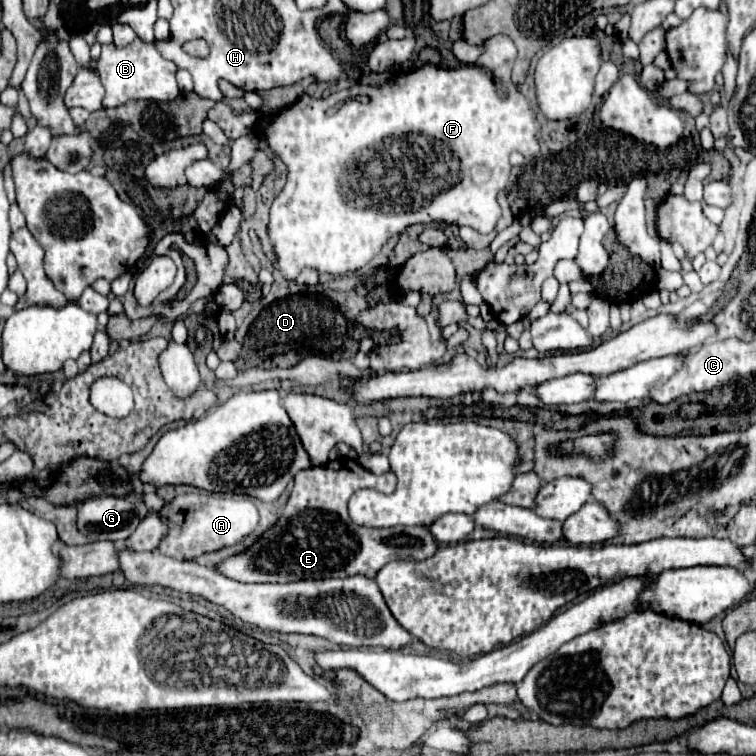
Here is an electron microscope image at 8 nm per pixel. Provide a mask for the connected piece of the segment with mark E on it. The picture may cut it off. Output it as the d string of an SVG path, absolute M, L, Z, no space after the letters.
M339 458L335 462L327 462L321 466L313 466L307 470L301 470L295 476L295 486L289 496L289 502L279 518L279 522L267 530L245 554L227 558L219 564L219 570L237 582L297 582L297 580L323 580L323 578L347 578L347 576L367 576L375 578L377 572L391 560L427 560L431 558L439 544L425 526L393 526L393 528L367 528L357 526L347 512L349 498L363 488L373 488L383 494L395 492L397 478L393 472L387 474L373 474L367 468L363 468L357 460L351 458Z

